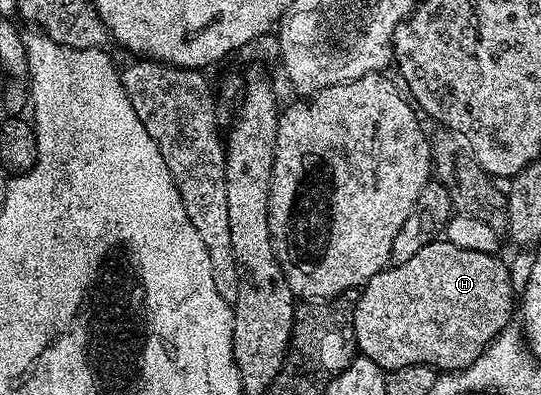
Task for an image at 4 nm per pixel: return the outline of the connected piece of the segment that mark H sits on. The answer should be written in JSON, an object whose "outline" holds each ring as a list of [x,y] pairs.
{"outline":[[[439,240],[428,244],[424,248],[420,248],[420,252],[416,252],[416,256],[411,256],[408,260],[404,260],[404,264],[391,264],[386,269],[381,270],[376,276],[372,276],[361,287],[360,293],[357,295],[354,303],[354,335],[358,341],[358,349],[361,357],[372,360],[384,372],[387,370],[395,370],[396,368],[408,368],[412,364],[424,364],[425,366],[433,366],[439,372],[449,372],[451,370],[463,370],[468,368],[468,364],[472,364],[472,360],[476,360],[476,356],[480,356],[486,351],[490,343],[511,325],[513,316],[516,314],[516,291],[512,286],[512,280],[509,278],[509,268],[505,261],[501,262],[498,254],[485,254],[484,252],[468,252],[468,248],[456,248],[456,244],[445,240]]]}

